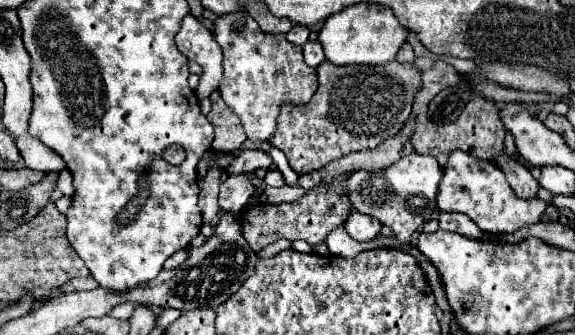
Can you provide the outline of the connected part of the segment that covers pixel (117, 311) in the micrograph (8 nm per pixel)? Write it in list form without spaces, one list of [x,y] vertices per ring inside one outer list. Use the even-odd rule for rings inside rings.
[[[122,303],[122,305],[114,307],[114,313],[110,313],[110,317],[128,319],[128,317],[132,317],[132,313],[134,313],[134,309],[136,309],[136,307],[138,307],[136,303]]]

